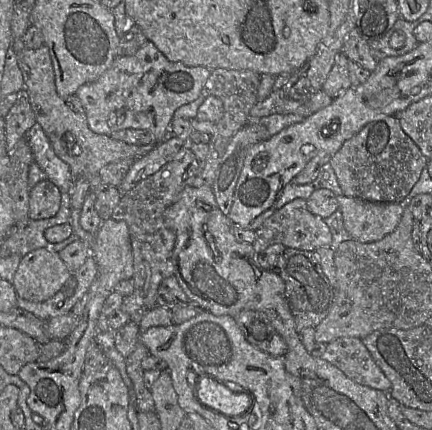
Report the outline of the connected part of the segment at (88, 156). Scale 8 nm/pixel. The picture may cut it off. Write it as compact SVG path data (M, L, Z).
M43 44L37 49L26 49L16 53L17 63L22 72L24 88L29 102L48 137L55 154L70 167L75 178L79 176L98 176L106 165L122 159L137 159L150 147L141 147L115 140L109 135L94 133L88 126L81 101L74 95L61 97L56 90L55 74L48 47Z

